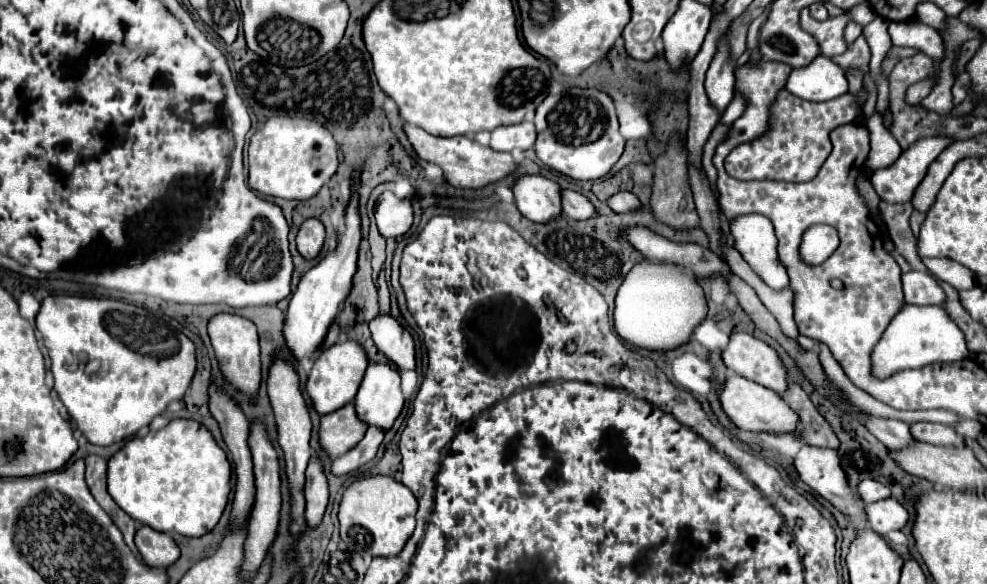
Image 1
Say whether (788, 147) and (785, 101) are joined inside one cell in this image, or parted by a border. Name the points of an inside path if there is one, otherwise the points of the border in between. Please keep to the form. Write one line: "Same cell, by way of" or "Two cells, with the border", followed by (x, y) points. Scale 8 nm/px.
Same cell, by way of (801, 142), (791, 129)

